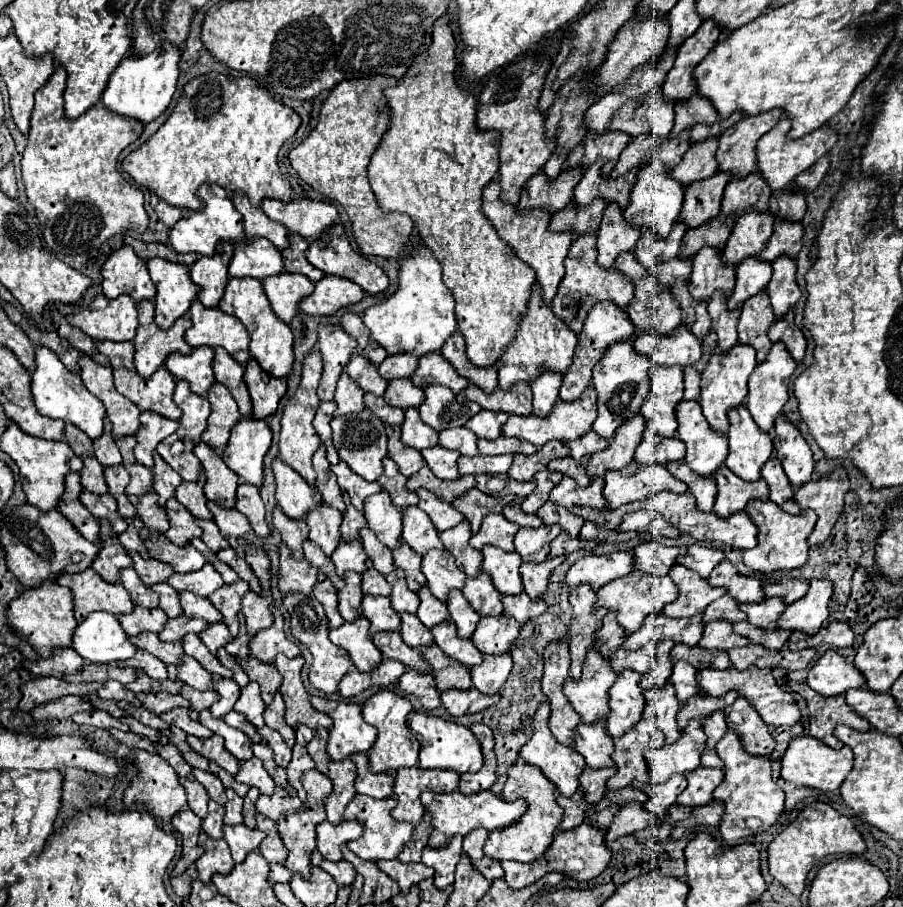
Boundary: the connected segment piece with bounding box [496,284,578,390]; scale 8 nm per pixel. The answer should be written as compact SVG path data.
M534 284L532 296L528 300L528 310L526 310L520 330L518 330L518 338L508 346L508 350L502 354L500 362L496 364L500 388L510 390L516 382L530 384L544 370L566 374L566 370L570 368L570 362L574 358L576 346L578 346L576 334L570 332L568 326L552 314L552 310L542 302L542 290L538 288L538 284Z

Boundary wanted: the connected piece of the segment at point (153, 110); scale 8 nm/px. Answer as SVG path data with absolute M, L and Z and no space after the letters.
M164 44L164 48L158 48L142 58L130 56L122 60L108 80L108 86L102 94L102 104L114 114L134 118L142 124L152 122L172 102L172 96L176 92L176 80L178 80L178 60L180 60L180 50L170 44Z

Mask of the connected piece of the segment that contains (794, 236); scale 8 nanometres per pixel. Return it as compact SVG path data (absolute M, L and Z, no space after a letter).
M778 220L774 224L774 234L768 240L766 248L758 254L758 258L762 262L774 262L780 256L788 256L788 258L796 258L798 252L802 250L802 224L798 222L784 222Z

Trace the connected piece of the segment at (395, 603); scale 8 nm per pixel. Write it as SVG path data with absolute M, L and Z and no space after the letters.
M396 568L392 574L386 576L388 582L392 584L392 594L390 594L390 600L392 600L392 608L402 614L402 612L410 612L410 614L416 614L418 610L418 596L414 592L408 590L406 586L406 572Z

